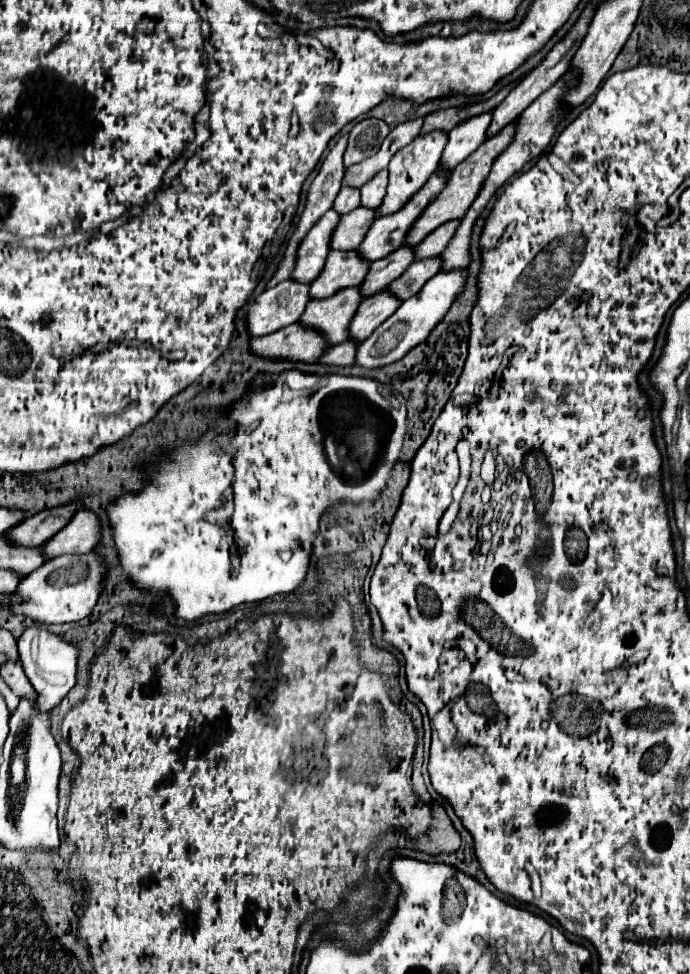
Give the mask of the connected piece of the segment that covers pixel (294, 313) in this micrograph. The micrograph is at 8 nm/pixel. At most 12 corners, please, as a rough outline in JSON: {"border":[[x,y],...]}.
{"border":[[308,284],[262,292],[246,312],[246,332],[266,336],[302,316]]}

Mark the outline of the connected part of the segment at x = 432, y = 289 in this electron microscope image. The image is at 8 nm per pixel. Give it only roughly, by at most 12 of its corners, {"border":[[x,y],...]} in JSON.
{"border":[[440,272],[358,344],[376,370],[424,342],[464,288]]}

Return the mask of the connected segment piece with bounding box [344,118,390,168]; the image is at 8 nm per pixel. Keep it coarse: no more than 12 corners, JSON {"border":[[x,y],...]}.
{"border":[[380,120],[358,122],[350,132],[344,168],[374,156],[388,126]]}

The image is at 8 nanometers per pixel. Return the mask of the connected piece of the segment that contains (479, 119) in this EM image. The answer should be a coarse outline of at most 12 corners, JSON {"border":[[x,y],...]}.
{"border":[[490,112],[458,124],[438,170],[450,174],[484,140]]}

